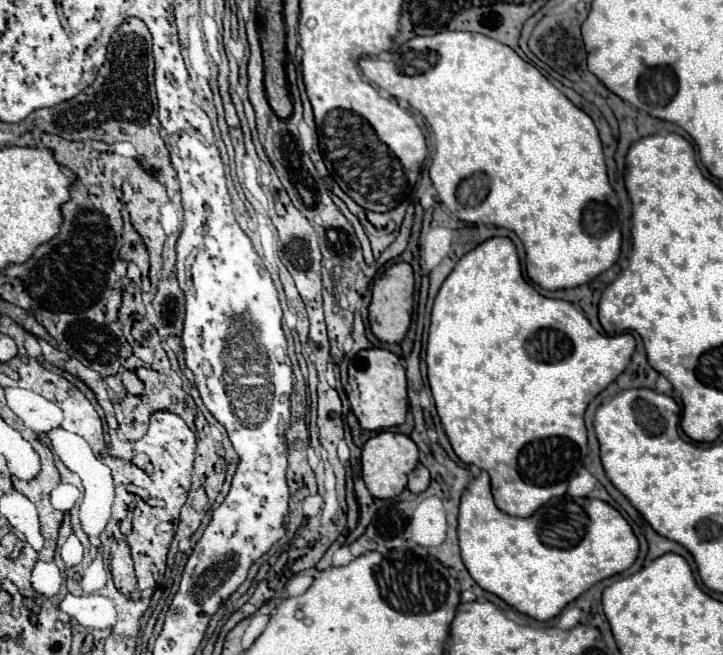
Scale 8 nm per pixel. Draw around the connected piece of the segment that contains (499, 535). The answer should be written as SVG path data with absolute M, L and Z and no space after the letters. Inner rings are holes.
M485 471L463 491L457 537L461 559L475 583L541 622L557 617L591 585L629 569L639 553L629 523L605 501L553 497L531 517L519 519L497 509Z

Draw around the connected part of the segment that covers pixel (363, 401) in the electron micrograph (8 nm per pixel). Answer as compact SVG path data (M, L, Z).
M363 349L349 363L349 403L359 425L369 431L401 425L407 415L405 367L397 355L387 349Z

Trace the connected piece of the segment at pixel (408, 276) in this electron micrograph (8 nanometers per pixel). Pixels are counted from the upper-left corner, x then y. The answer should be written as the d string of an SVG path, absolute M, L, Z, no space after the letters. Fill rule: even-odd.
M395 263L373 283L373 299L369 305L369 325L373 335L383 343L401 343L413 313L413 269L409 263Z

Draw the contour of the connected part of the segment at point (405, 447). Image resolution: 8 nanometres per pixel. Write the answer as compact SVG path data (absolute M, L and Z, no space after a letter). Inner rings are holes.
M381 431L363 445L361 477L363 477L369 493L377 499L397 497L405 489L407 475L415 469L415 465L417 465L417 445L407 435Z

